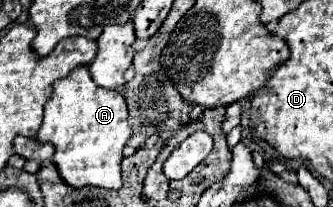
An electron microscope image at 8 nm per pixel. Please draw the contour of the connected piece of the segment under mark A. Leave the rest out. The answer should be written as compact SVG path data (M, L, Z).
M78 66L64 80L54 84L52 98L44 106L44 122L36 138L40 142L50 142L56 148L52 162L56 164L62 180L66 180L70 186L82 188L90 184L118 190L122 186L122 148L130 134L128 110L122 92L98 86L90 78L88 68Z

